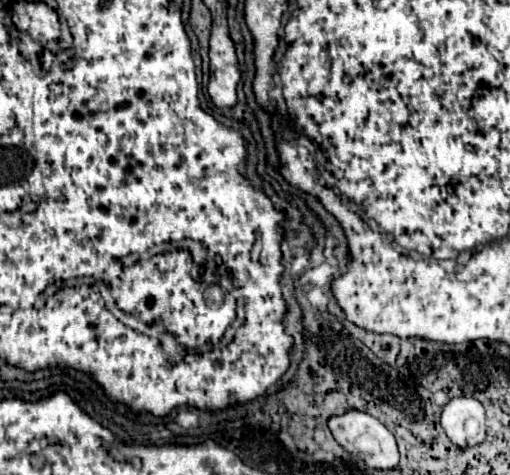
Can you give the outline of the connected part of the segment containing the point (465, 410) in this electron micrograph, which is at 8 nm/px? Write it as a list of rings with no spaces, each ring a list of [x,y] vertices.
[[[452,398],[442,410],[442,428],[460,448],[476,446],[486,438],[484,408],[476,398]]]

